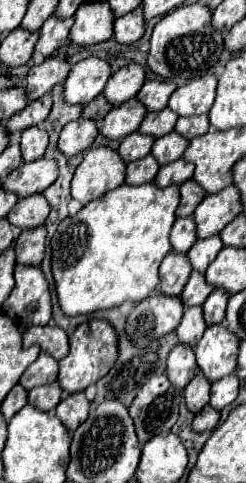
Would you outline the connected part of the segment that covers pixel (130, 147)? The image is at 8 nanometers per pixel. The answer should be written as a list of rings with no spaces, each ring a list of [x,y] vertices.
[[[132,133],[132,135],[122,139],[118,153],[120,153],[124,163],[138,161],[138,159],[142,159],[150,153],[152,143],[154,143],[154,137],[148,137],[148,135],[142,135],[142,133]]]

